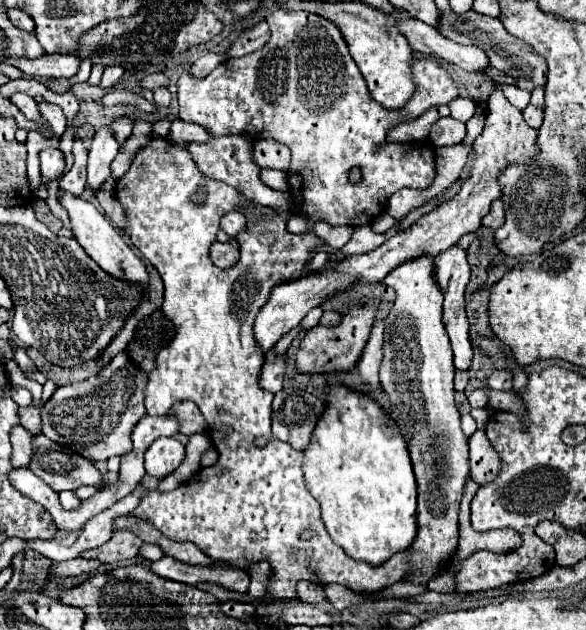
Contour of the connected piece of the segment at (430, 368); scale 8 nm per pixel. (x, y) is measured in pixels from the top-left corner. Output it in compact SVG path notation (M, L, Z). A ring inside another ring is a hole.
M432 256L410 260L382 280L396 290L396 302L386 316L382 388L390 394L394 412L408 436L410 458L418 482L418 532L414 538L412 572L406 580L426 584L458 546L458 506L468 466L468 440L460 430L460 412L454 406L454 364L450 340L442 324L442 292L432 278Z

